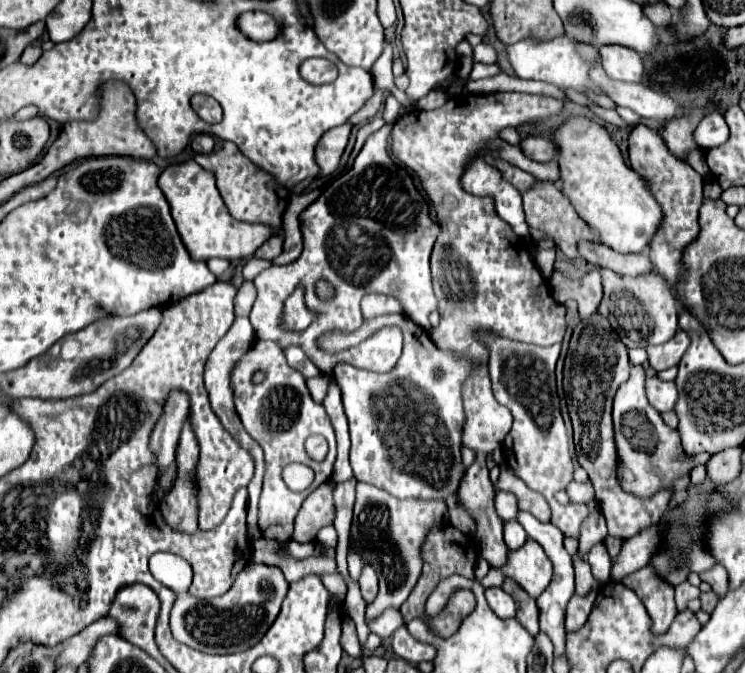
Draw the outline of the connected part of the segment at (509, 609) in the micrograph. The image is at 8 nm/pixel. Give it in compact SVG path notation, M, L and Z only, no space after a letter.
M500 587L486 589L486 599L488 599L488 605L492 607L492 611L500 619L516 617L516 603L514 603L514 599L506 591L502 591Z

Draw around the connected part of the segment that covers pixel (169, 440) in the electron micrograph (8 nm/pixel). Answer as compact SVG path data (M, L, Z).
M172 391L166 405L164 405L164 415L158 421L154 433L152 433L152 451L158 457L160 473L164 473L164 467L174 461L176 453L176 443L180 439L180 431L186 423L188 417L188 395L182 391Z

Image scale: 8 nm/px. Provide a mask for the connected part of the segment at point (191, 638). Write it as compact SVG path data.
M248 563L236 577L232 589L216 599L196 599L186 589L178 591L178 599L170 613L172 635L202 653L222 655L236 653L254 647L270 629L280 613L280 605L286 597L288 581L278 567Z

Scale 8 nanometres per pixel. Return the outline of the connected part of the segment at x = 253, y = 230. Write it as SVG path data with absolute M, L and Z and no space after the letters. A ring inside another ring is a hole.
M194 159L168 165L160 173L158 185L170 203L178 233L192 259L208 261L212 257L224 257L224 259L234 261L234 259L250 257L264 241L268 241L270 237L274 237L280 231L280 227L244 223L244 221L232 219L232 215L224 207L224 201L216 189L214 175L208 173L206 169L202 169Z

